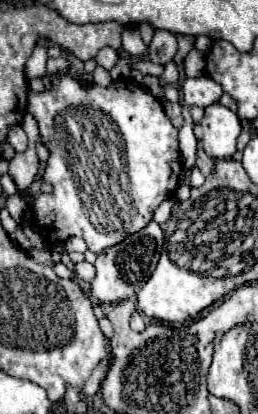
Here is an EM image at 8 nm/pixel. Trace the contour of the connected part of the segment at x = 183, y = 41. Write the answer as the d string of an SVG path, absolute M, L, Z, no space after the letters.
M177 34L176 38L178 41L178 50L173 60L176 66L179 68L180 78L183 80L185 78L183 61L188 52L193 48L195 37Z

